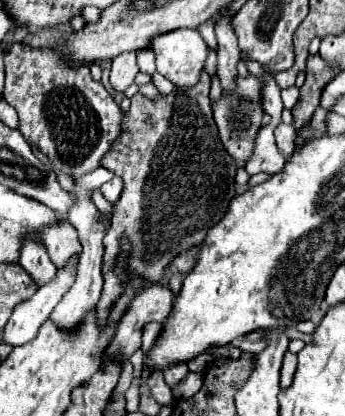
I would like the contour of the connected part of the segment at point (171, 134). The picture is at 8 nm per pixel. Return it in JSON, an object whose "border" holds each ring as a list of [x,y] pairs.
{"border":[[[203,70],[199,76],[199,82],[195,86],[189,86],[185,90],[175,88],[171,94],[163,96],[159,94],[155,100],[149,100],[141,92],[137,92],[131,98],[131,110],[125,114],[125,128],[127,134],[115,142],[115,154],[107,154],[103,158],[103,166],[113,170],[117,176],[125,180],[125,188],[121,192],[121,198],[115,202],[113,220],[111,226],[103,238],[105,244],[105,256],[103,256],[103,292],[101,300],[97,304],[99,320],[101,324],[107,318],[107,308],[119,298],[123,292],[123,282],[113,274],[115,258],[119,254],[119,240],[121,236],[127,236],[133,244],[133,260],[129,262],[129,268],[141,276],[145,276],[151,282],[157,282],[165,276],[165,266],[181,252],[189,250],[191,246],[197,246],[205,240],[207,232],[223,218],[227,212],[229,202],[235,196],[235,160],[223,150],[223,144],[219,142],[217,126],[213,120],[211,100],[209,100],[209,88],[211,88],[211,76]]]}

